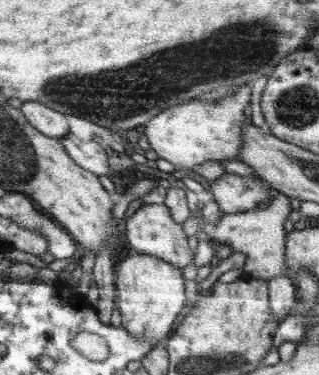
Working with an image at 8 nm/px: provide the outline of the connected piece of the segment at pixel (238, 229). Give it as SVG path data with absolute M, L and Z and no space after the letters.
M279 193L277 198L270 200L266 208L224 214L221 220L214 222L214 224L207 222L204 216L197 217L197 219L190 217L184 222L183 227L188 236L193 236L197 231L203 230L211 241L225 244L233 252L243 252L246 254L246 261L243 266L245 276L270 281L286 271L286 238L288 233L285 231L285 220L291 211L289 197Z

